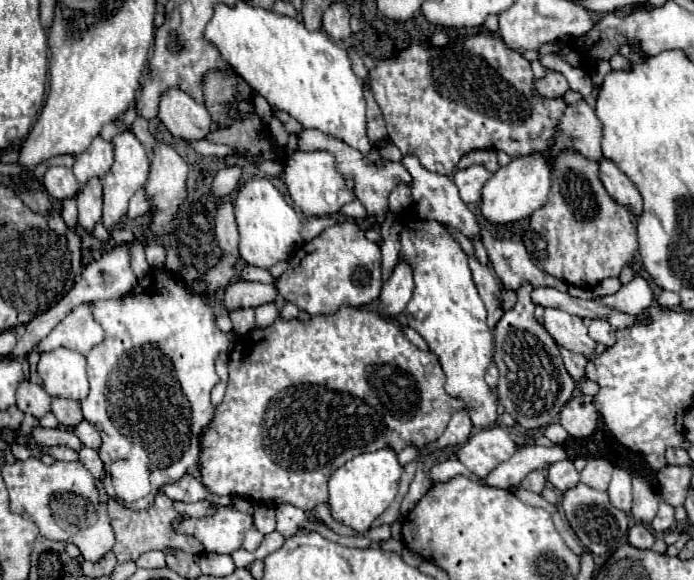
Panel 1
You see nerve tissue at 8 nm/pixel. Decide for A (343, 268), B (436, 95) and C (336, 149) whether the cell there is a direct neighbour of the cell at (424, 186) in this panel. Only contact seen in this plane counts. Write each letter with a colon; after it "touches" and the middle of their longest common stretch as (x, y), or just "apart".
A: apart
B: touches (427, 168)
C: touches (407, 171)

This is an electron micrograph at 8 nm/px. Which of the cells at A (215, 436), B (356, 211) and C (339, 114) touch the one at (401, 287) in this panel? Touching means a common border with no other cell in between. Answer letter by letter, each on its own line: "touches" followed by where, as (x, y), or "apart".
A: touches (384, 317)
B: apart
C: apart

